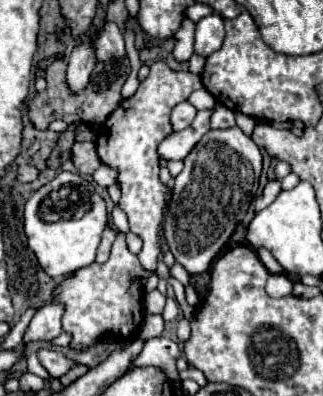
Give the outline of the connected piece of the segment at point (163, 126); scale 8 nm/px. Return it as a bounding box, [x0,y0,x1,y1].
[96,60,202,272]

